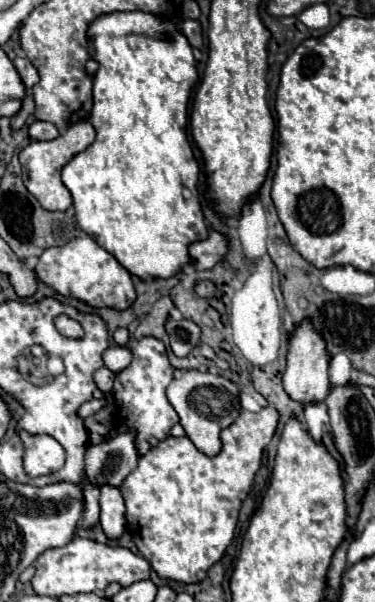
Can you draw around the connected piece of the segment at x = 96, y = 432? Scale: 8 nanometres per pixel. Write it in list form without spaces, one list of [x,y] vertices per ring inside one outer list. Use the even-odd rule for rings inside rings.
[[[145,336],[131,346],[131,354],[133,354],[131,364],[117,374],[113,390],[105,394],[107,400],[105,408],[85,418],[85,428],[89,432],[91,444],[101,444],[113,438],[113,428],[117,426],[125,426],[127,430],[137,430],[137,454],[143,456],[169,436],[171,426],[179,422],[179,416],[165,396],[165,390],[173,380],[173,366],[169,364],[165,344],[159,338]],[[111,406],[115,406],[115,414],[107,418]]]

